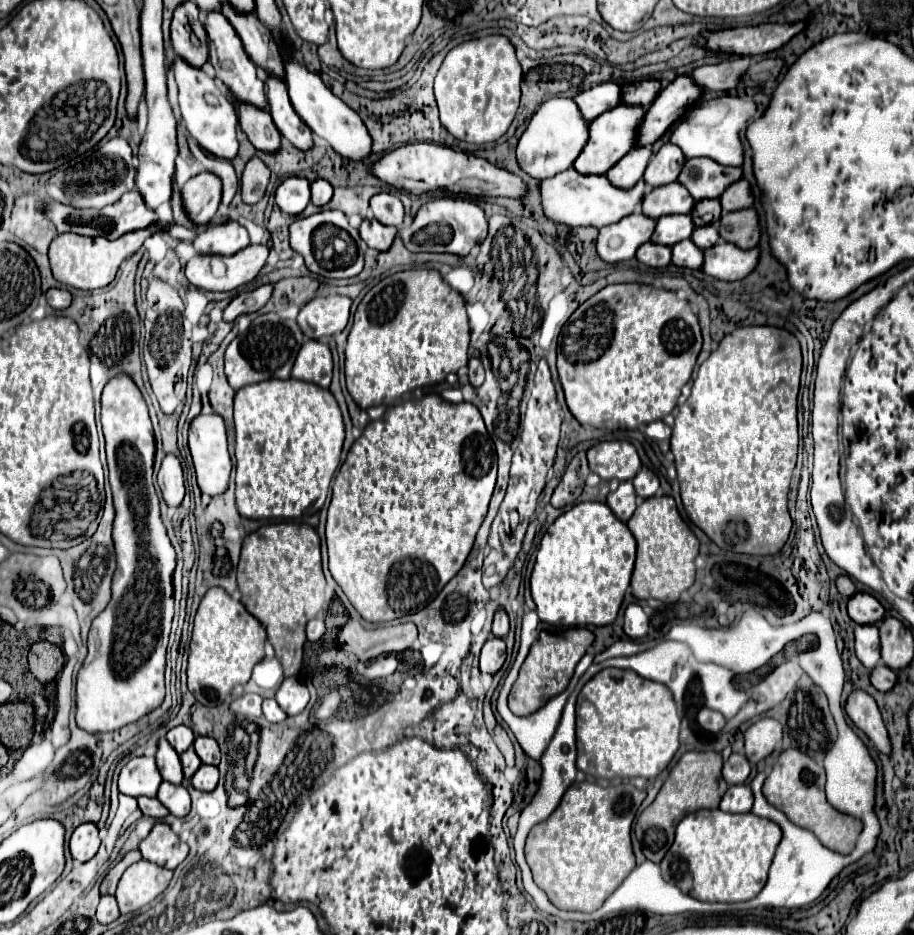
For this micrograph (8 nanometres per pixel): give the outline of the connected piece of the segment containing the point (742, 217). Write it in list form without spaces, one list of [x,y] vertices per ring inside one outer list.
[[[738,210],[722,214],[720,218],[720,236],[726,242],[732,242],[744,250],[754,248],[760,240],[760,218],[756,210]]]

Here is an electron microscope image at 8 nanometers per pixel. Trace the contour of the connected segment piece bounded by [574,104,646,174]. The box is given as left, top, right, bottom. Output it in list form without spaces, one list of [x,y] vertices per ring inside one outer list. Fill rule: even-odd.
[[[618,104],[618,108],[612,108],[610,112],[604,112],[594,122],[590,122],[590,140],[584,146],[582,154],[576,158],[574,168],[580,174],[606,174],[626,152],[630,152],[636,146],[638,128],[646,116],[646,110],[642,106],[630,106],[630,104]]]

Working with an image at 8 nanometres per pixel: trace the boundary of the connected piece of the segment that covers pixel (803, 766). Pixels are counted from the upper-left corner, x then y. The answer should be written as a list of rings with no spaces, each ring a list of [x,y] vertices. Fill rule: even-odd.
[[[790,748],[778,756],[770,776],[766,778],[764,796],[774,808],[782,810],[794,824],[812,830],[826,848],[838,854],[850,854],[856,846],[856,838],[862,832],[862,822],[858,818],[838,812],[828,804],[824,796],[824,782],[826,782],[824,768],[804,752]]]

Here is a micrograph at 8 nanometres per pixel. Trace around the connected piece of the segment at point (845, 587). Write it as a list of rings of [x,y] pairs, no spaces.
[[[840,576],[840,578],[836,580],[836,588],[838,588],[838,592],[840,592],[844,598],[850,598],[852,594],[856,594],[854,582],[852,582],[848,576]]]

